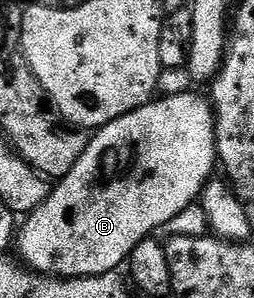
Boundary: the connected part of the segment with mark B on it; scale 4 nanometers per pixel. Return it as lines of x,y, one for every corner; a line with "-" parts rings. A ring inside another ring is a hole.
175,93
172,97
160,96
158,99
152,99
139,109
133,110
132,113
121,115
121,119
113,119
113,123
104,125
88,140
85,151
81,159
67,172
64,177
52,188
50,195
45,199
43,205
37,206
33,212
26,214
24,223
17,233
17,249
19,245
18,256
22,264
28,269
34,269
36,273
44,274
48,277
92,277
93,275
105,275
106,273
116,272
120,267
119,264
126,262
131,253
146,237
158,234
158,229
170,226
171,220
185,207
196,204
200,200
203,189
207,182
212,180
211,173
217,169
219,161
219,139
217,136
217,122
215,120
215,110
212,109
210,100
206,96
198,97
195,93

